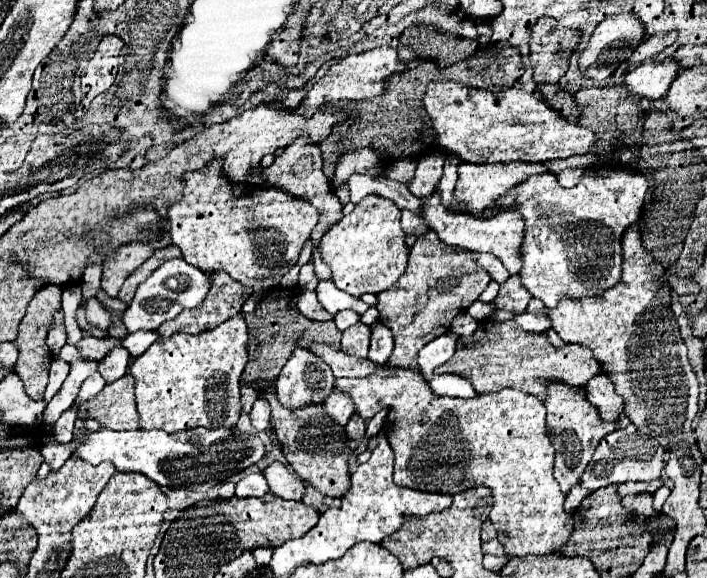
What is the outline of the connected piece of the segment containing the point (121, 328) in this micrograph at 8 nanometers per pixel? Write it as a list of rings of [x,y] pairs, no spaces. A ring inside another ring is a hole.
[[[103,307],[103,309],[107,309],[107,311],[111,313],[111,317],[113,317],[113,321],[111,321],[111,325],[109,325],[109,335],[115,337],[115,339],[125,339],[125,337],[129,335],[129,331],[127,331],[125,325],[121,323],[123,313],[119,313],[119,311],[115,311],[115,309],[109,309],[109,307]]]

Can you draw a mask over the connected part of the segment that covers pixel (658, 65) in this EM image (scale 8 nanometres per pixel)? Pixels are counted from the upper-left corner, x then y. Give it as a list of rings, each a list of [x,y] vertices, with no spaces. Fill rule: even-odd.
[[[667,57],[665,61],[645,61],[625,75],[625,85],[631,93],[655,101],[667,95],[679,71],[681,65],[671,57]]]

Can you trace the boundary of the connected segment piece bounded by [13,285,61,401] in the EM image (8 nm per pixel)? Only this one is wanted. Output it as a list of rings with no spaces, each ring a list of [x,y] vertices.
[[[47,285],[41,291],[37,291],[37,295],[33,297],[33,301],[27,307],[27,313],[19,325],[19,335],[13,341],[19,347],[19,359],[15,363],[15,373],[21,377],[23,385],[25,385],[25,393],[33,399],[39,401],[45,393],[47,387],[47,377],[49,377],[49,365],[51,365],[51,351],[45,343],[45,335],[53,323],[53,313],[61,309],[61,287],[59,285]]]

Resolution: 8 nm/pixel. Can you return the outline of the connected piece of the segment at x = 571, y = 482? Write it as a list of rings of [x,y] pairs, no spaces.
[[[553,383],[549,387],[549,397],[545,401],[545,407],[547,407],[549,435],[551,435],[553,447],[557,451],[555,479],[561,485],[563,495],[567,495],[581,481],[581,475],[583,475],[585,467],[589,465],[599,441],[605,435],[609,435],[611,431],[615,431],[619,427],[619,423],[617,421],[615,423],[603,423],[603,419],[599,419],[599,413],[595,411],[595,407],[587,401],[585,391],[579,387]]]

